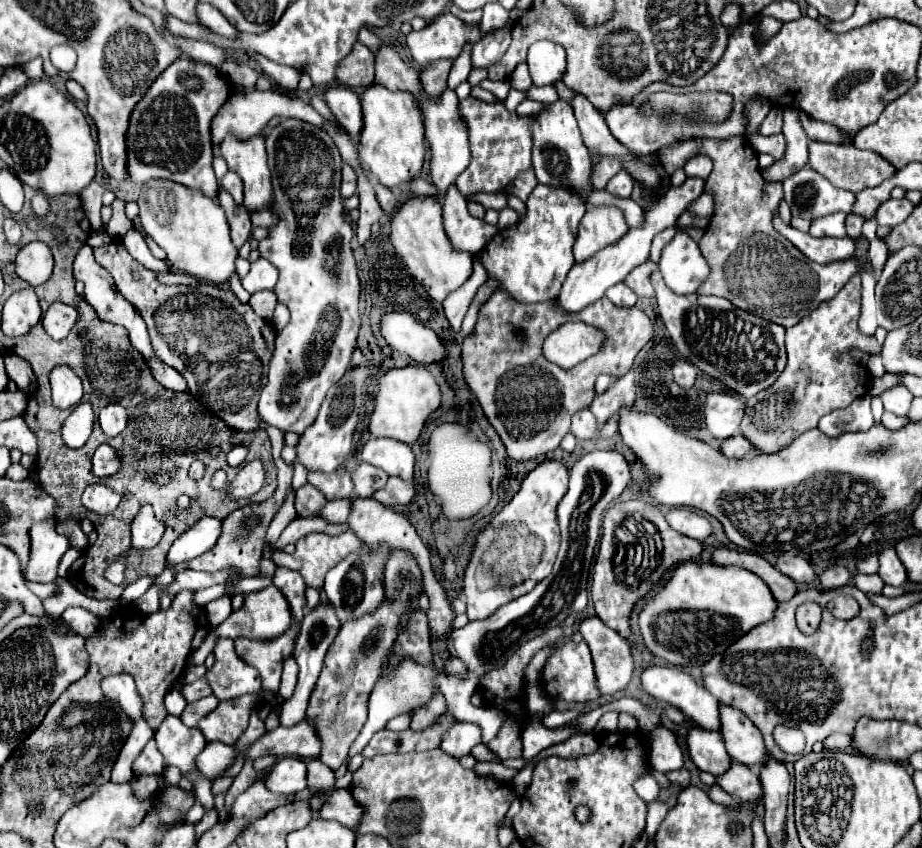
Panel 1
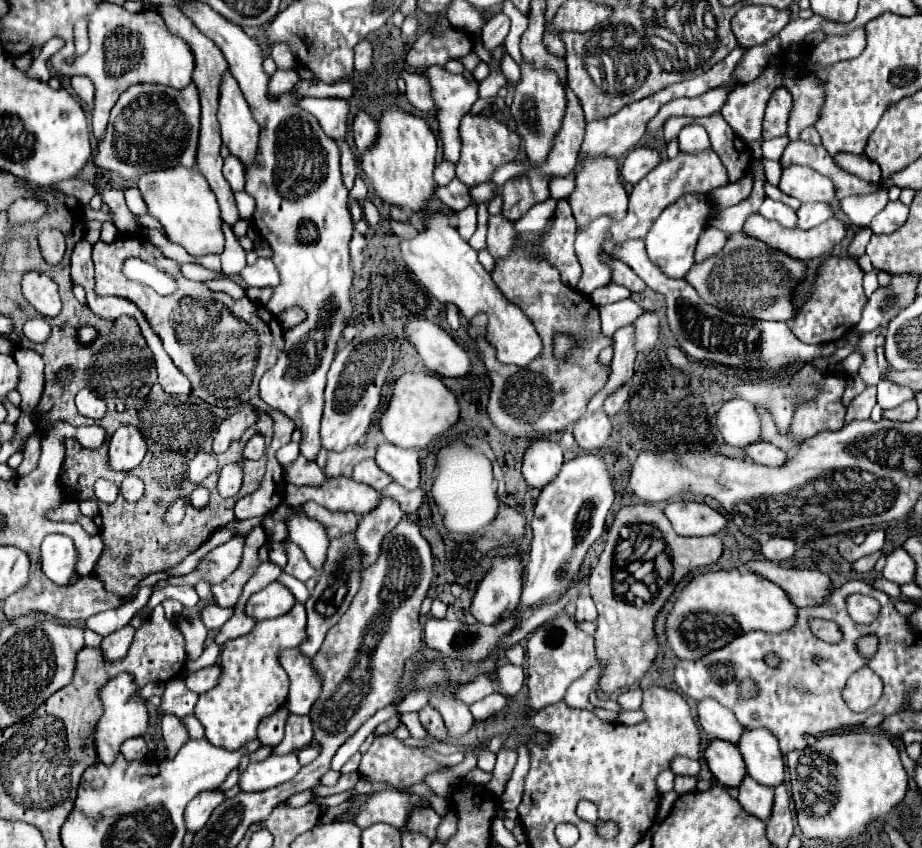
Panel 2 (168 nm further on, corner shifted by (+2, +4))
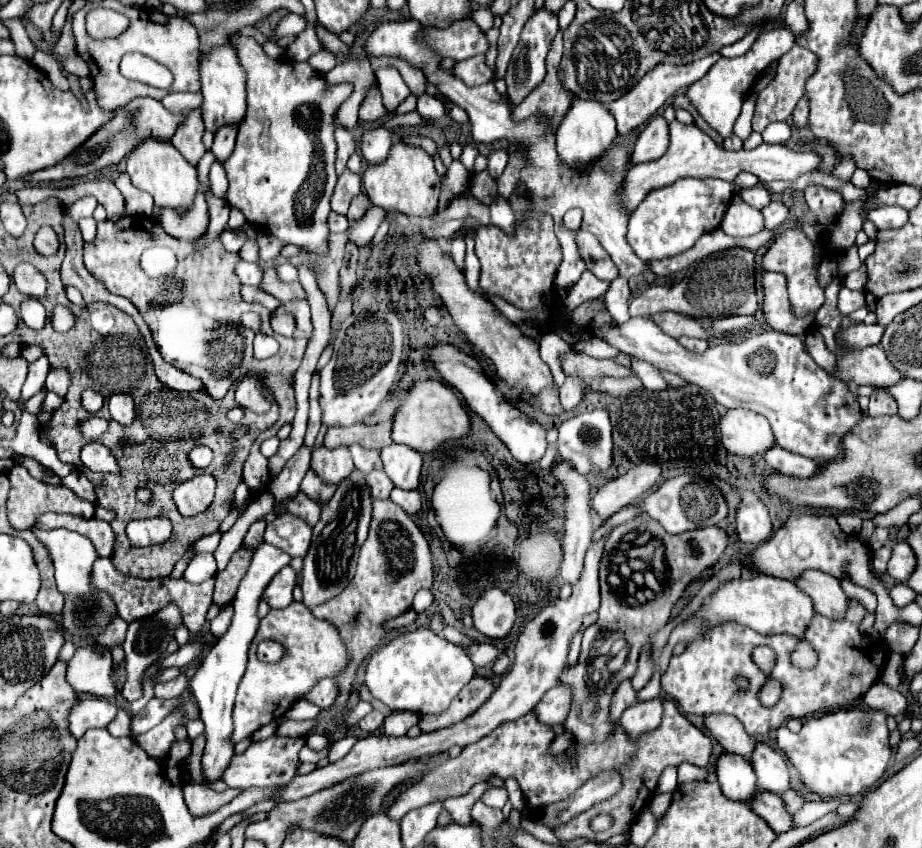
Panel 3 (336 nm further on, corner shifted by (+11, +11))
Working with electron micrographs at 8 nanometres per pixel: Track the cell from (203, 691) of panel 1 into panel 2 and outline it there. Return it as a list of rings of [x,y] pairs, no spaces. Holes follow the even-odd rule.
[[[173,679],[165,687],[161,711],[163,713],[175,713],[177,717],[185,717],[185,715],[193,713],[197,697],[199,695],[195,695],[193,691],[187,691],[183,679]]]

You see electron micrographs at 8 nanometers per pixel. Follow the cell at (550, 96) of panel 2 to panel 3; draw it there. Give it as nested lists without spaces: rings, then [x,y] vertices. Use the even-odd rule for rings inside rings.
[[[538,8],[534,10],[534,14],[530,16],[530,20],[526,20],[522,36],[518,40],[518,48],[514,48],[514,56],[510,60],[508,72],[506,72],[506,84],[508,84],[508,98],[514,100],[514,104],[522,102],[546,76],[546,54],[550,50],[550,44],[554,40],[558,32],[558,16],[548,10],[548,8]]]

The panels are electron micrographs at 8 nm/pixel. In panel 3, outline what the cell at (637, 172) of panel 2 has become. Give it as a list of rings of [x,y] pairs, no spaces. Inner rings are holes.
[[[654,116],[634,144],[632,162],[640,164],[640,162],[658,160],[666,154],[668,144],[670,144],[668,122],[664,120],[664,116]]]

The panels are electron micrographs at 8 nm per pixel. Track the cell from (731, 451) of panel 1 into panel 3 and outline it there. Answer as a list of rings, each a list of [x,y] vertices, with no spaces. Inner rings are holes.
[[[772,448],[764,454],[764,460],[778,472],[786,474],[786,476],[796,476],[796,478],[812,478],[820,472],[822,464],[818,464],[816,460],[792,454],[784,448]]]

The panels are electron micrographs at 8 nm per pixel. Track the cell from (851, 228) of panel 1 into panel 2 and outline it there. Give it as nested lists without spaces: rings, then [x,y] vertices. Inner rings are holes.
[[[751,215],[747,219],[745,227],[743,227],[743,233],[751,235],[755,239],[761,239],[767,245],[771,245],[771,247],[775,247],[775,249],[779,249],[779,251],[783,251],[783,253],[787,253],[791,257],[797,257],[797,259],[815,259],[815,257],[821,257],[821,255],[829,253],[837,243],[841,243],[847,231],[845,231],[845,223],[839,221],[839,219],[829,219],[829,221],[821,223],[819,227],[803,231],[803,229],[785,229],[785,227],[781,227],[775,221],[763,219],[761,215]]]

